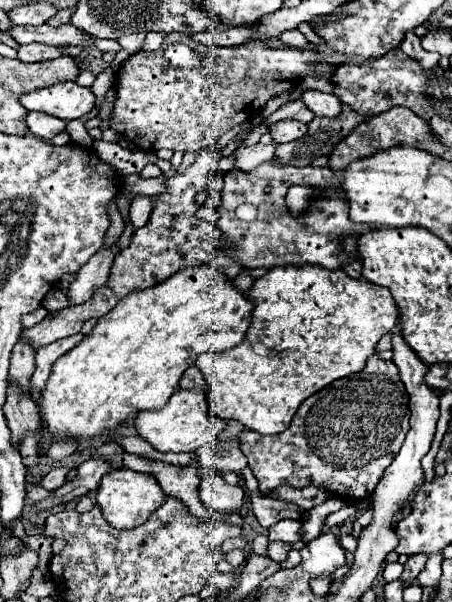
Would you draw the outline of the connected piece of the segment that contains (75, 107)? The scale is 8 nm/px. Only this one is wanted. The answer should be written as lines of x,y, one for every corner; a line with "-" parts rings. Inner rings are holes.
59,82
53,86
45,86
23,94
19,100
27,110
45,112
61,120
83,118
95,106
91,88
79,86
77,82

